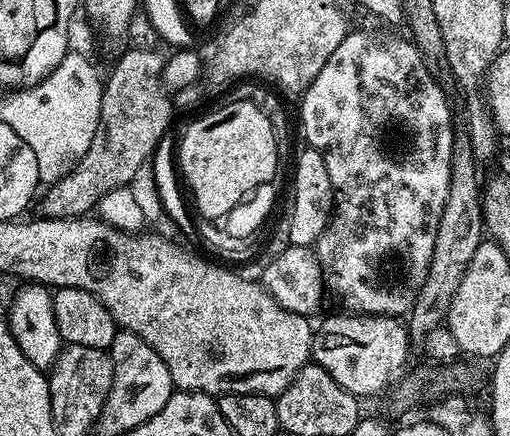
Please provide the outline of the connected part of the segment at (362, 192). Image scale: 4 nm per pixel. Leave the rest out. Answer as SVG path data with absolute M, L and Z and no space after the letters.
M349 31L342 43L334 47L334 55L326 59L326 67L318 71L314 83L299 98L300 125L304 128L304 137L311 148L317 149L326 163L326 175L330 175L332 184L332 216L328 218L328 226L316 240L314 254L322 274L322 281L327 292L333 293L347 312L352 315L365 317L395 317L403 318L411 313L416 302L416 293L426 283L426 275L430 267L430 259L434 255L436 243L436 228L440 223L440 216L446 207L446 197L450 191L450 173L452 171L452 148L456 143L457 130L452 129L452 105L444 94L444 89L433 74L428 72L428 64L424 56L416 50L411 40L391 37L388 33L356 33Z

